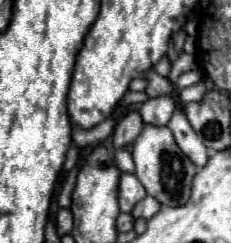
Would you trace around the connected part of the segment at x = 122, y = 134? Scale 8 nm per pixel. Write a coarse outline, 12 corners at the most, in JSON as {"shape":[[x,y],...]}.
{"shape":[[127,110],[113,132],[113,146],[123,148],[145,124],[139,110]]}

